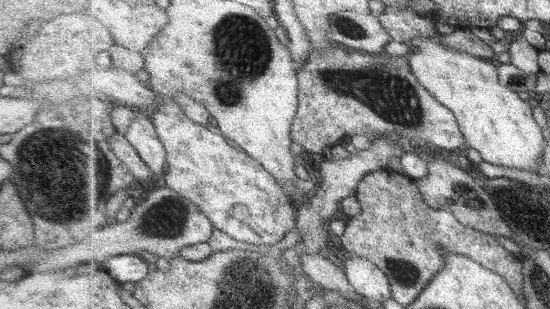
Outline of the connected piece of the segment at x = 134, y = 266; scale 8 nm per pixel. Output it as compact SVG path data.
M136 255L111 256L109 260L99 266L120 283L131 281L136 284L145 279L151 271L147 267L147 262Z

